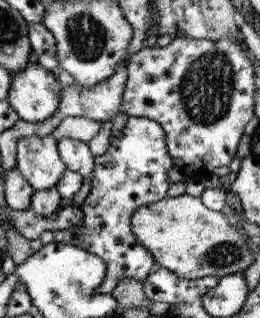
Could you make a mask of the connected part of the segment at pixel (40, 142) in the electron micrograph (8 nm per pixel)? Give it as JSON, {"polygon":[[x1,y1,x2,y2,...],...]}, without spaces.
{"polygon":[[52,135,19,139,16,156,16,169,34,192,55,188,67,171]]}

